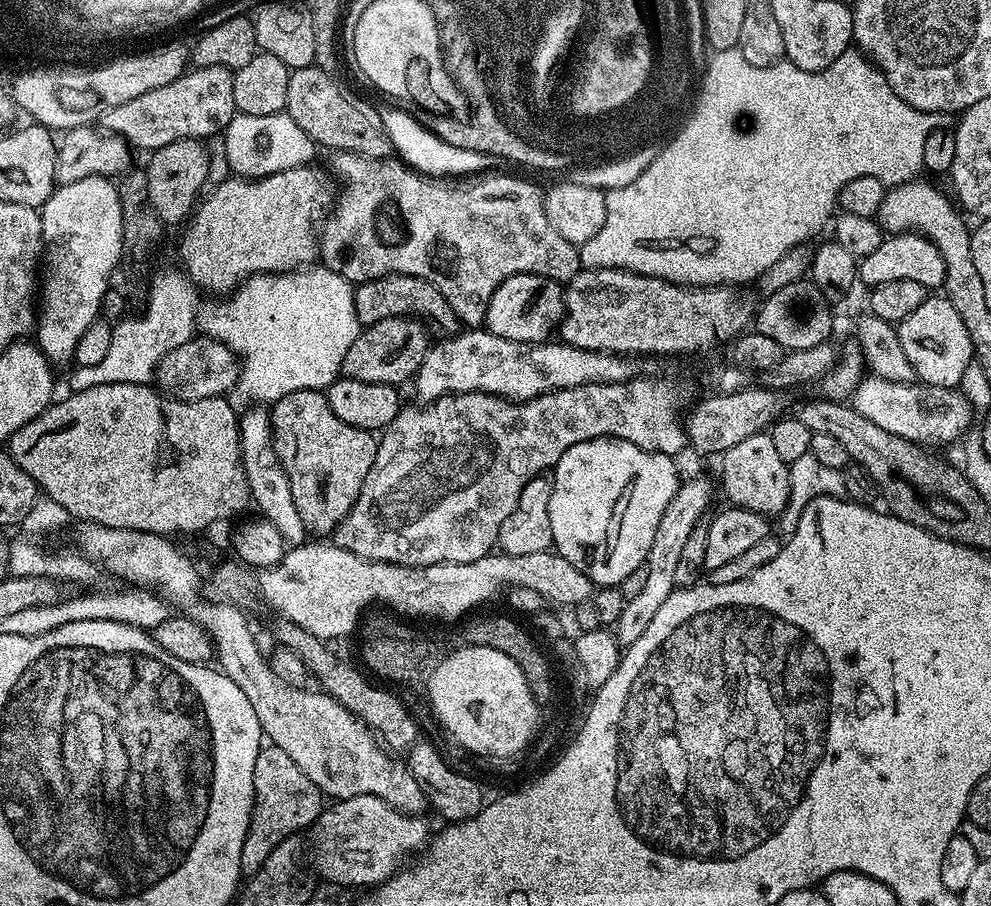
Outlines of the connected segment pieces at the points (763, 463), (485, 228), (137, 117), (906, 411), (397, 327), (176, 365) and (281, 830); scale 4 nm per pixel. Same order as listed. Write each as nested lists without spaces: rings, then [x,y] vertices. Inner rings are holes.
[[[767,431],[743,439],[738,446],[730,446],[730,450],[722,453],[719,460],[720,484],[731,507],[754,510],[754,514],[769,518],[775,518],[783,512],[790,498],[790,474],[788,464],[782,462]]]
[[[333,151],[331,156],[332,168],[330,167],[330,172],[338,181],[338,184],[338,179],[340,179],[341,188],[339,184],[338,199],[333,203],[326,219],[319,225],[318,256],[323,267],[334,270],[334,274],[344,276],[353,285],[365,284],[374,278],[393,276],[394,274],[406,274],[414,278],[422,278],[433,284],[442,294],[442,298],[446,298],[446,302],[450,302],[450,310],[454,310],[454,314],[460,319],[461,325],[476,330],[484,323],[484,315],[494,290],[498,290],[498,286],[502,286],[502,282],[506,282],[506,278],[510,278],[514,274],[538,274],[557,282],[567,282],[573,280],[582,271],[579,247],[567,241],[562,234],[558,234],[558,230],[550,224],[547,212],[544,209],[545,193],[542,189],[540,190],[538,185],[531,184],[528,180],[515,180],[512,176],[504,176],[501,180],[495,180],[492,174],[484,174],[473,179],[473,184],[467,188],[466,185],[462,184],[464,182],[445,182],[440,178],[424,175],[409,167],[399,158],[379,160],[369,156],[359,156],[353,152],[337,151]]]
[[[222,66],[193,67],[167,86],[158,86],[150,94],[138,94],[122,106],[107,109],[98,124],[103,131],[121,136],[133,149],[155,150],[179,140],[207,141],[219,136],[238,113],[234,106],[233,69]]]
[[[868,374],[852,393],[850,404],[858,414],[862,414],[862,418],[870,418],[870,422],[882,426],[882,430],[921,446],[952,444],[956,439],[957,443],[973,427],[974,409],[956,388],[943,388],[923,382],[886,382],[886,378]]]
[[[391,316],[377,324],[369,324],[354,338],[350,350],[340,367],[341,373],[349,380],[378,382],[401,386],[415,377],[422,366],[430,347],[429,329],[411,316]]]
[[[200,334],[166,354],[156,367],[154,380],[159,391],[174,400],[201,400],[231,393],[240,377],[240,370],[240,358],[230,350],[230,346]]]
[[[268,742],[263,745],[254,758],[254,806],[252,821],[246,830],[246,842],[242,842],[242,862],[240,871],[245,877],[253,876],[270,858],[274,846],[287,836],[294,836],[311,829],[316,819],[326,807],[325,797],[318,786],[298,770],[298,766],[286,755],[286,750]]]

